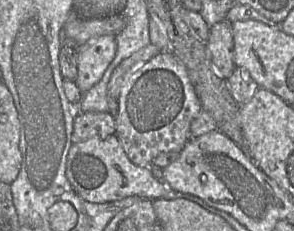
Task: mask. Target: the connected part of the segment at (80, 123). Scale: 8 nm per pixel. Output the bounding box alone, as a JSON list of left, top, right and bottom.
[72,112,115,144]

